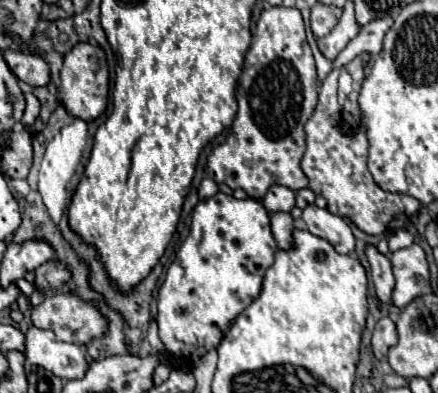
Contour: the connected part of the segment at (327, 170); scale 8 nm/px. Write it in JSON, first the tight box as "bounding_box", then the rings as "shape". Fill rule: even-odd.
{"bounding_box":[302,53,420,235],"shape":[[[364,53],[344,67],[344,71],[354,77],[354,101],[350,103],[338,101],[340,69],[332,69],[330,75],[324,79],[318,95],[318,105],[304,125],[308,147],[302,157],[302,171],[310,181],[308,187],[326,199],[330,213],[350,219],[366,235],[390,235],[392,231],[404,227],[406,219],[420,209],[420,203],[404,193],[390,193],[380,189],[366,167],[370,141],[364,115],[358,107],[358,95],[366,77],[368,59],[370,55]]]}

